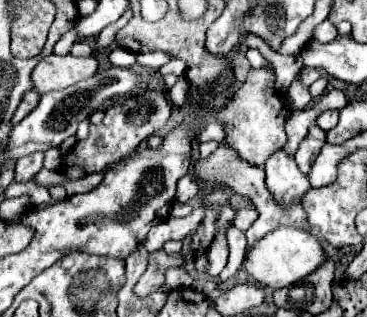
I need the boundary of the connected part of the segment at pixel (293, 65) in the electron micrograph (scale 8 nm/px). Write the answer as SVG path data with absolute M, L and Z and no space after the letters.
M249 34L245 37L243 44L248 48L258 49L260 53L269 60L276 75L275 88L277 92L286 92L294 77L303 69L303 59L300 55L281 55L272 50L261 38Z

